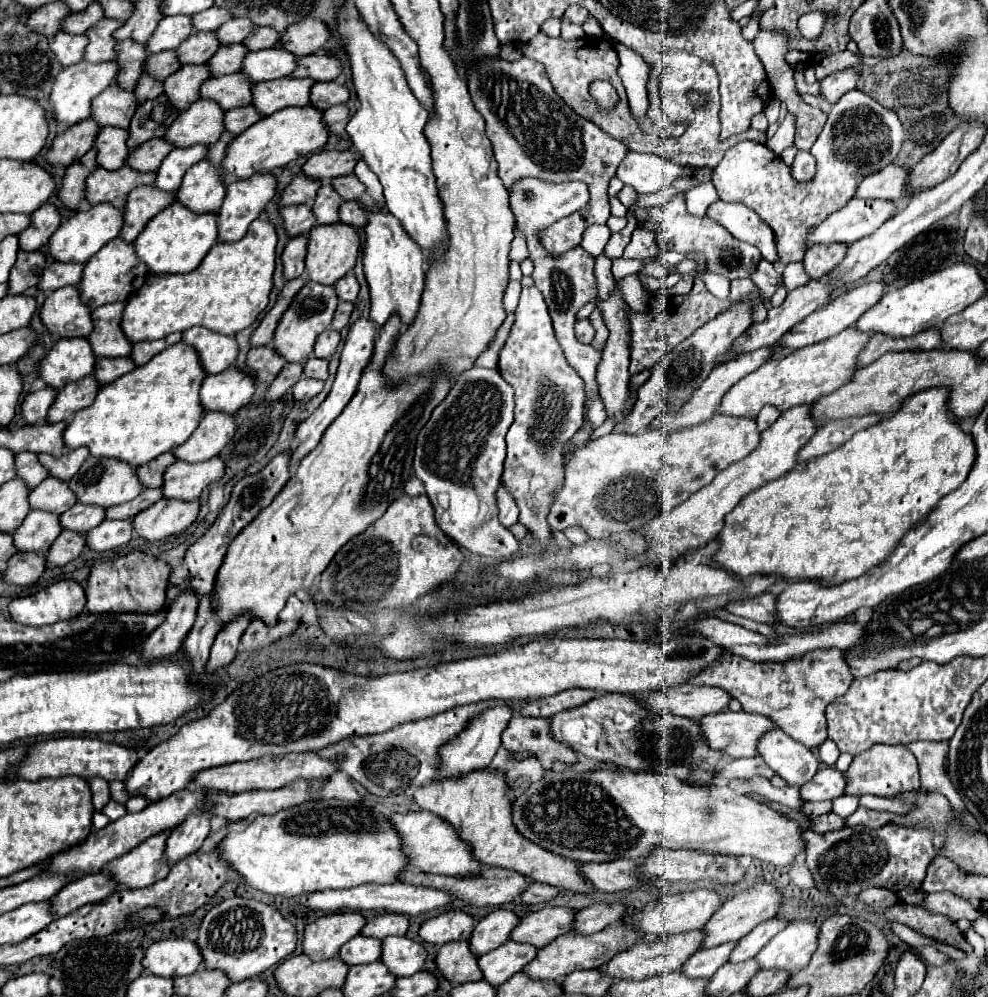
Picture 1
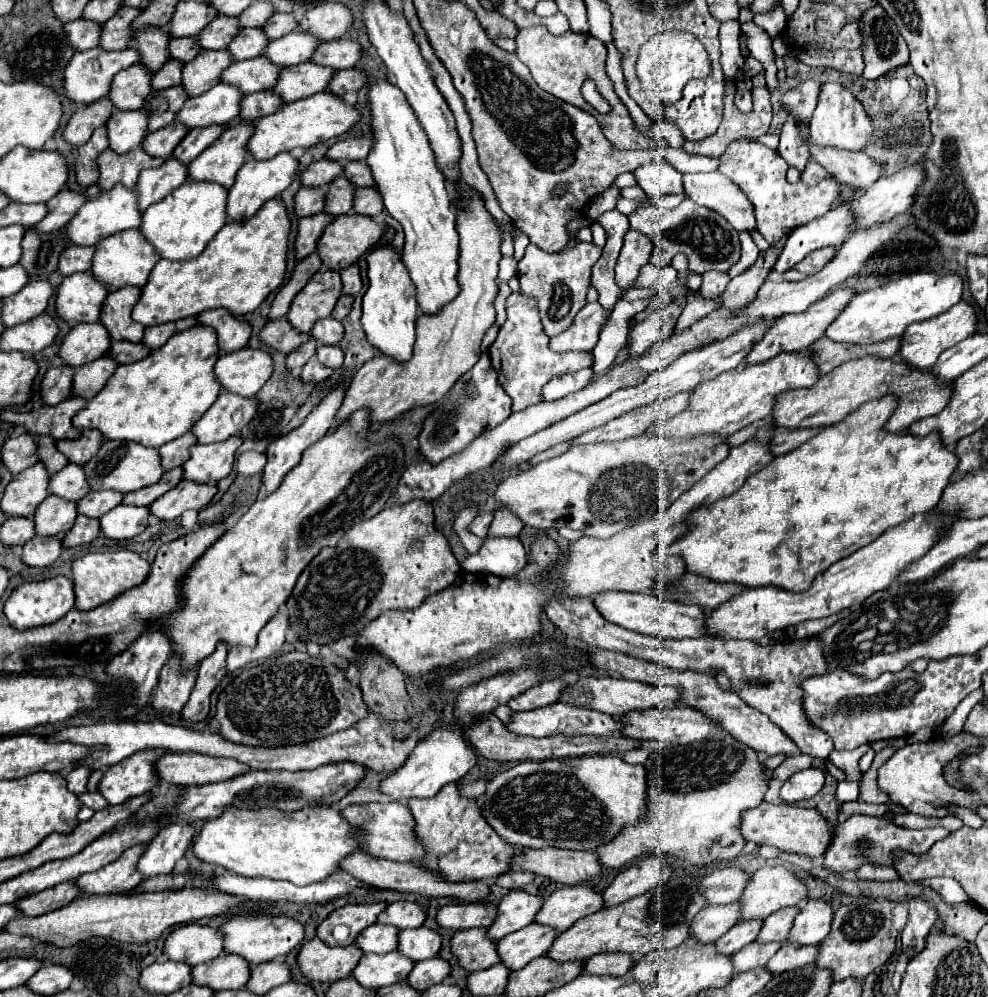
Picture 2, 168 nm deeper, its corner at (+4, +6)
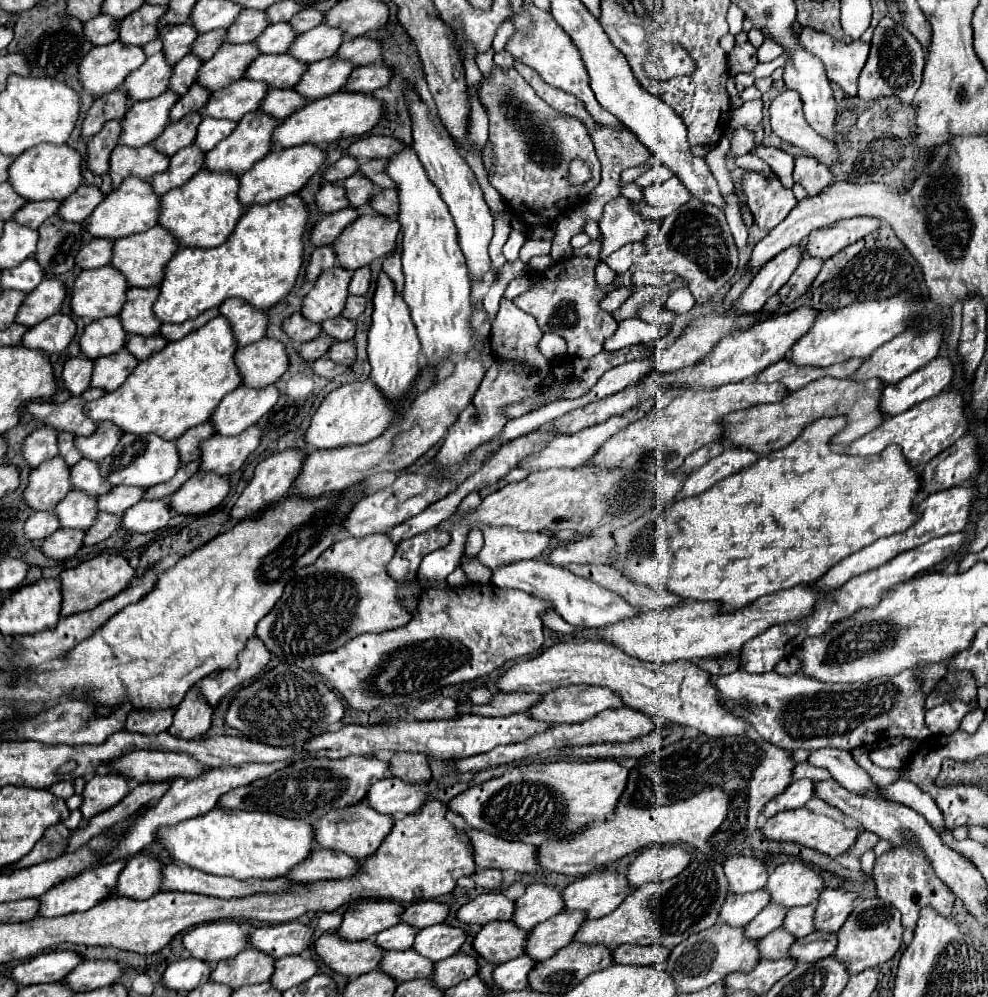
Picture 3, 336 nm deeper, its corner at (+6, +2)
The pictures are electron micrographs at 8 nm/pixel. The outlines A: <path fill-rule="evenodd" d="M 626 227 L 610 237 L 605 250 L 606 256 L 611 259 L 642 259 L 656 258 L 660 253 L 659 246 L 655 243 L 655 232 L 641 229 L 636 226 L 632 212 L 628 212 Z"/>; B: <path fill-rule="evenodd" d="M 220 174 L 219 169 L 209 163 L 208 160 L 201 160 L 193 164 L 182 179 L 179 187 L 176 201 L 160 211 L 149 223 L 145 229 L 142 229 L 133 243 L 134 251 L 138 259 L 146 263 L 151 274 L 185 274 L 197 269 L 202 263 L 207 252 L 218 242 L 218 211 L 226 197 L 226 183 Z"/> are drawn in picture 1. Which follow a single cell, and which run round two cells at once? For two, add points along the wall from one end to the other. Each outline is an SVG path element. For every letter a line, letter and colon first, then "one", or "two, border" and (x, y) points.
A: two, border (636, 226), (632, 230), (629, 241), (622, 251), (622, 256)
B: two, border (176, 200), (195, 212), (217, 212)

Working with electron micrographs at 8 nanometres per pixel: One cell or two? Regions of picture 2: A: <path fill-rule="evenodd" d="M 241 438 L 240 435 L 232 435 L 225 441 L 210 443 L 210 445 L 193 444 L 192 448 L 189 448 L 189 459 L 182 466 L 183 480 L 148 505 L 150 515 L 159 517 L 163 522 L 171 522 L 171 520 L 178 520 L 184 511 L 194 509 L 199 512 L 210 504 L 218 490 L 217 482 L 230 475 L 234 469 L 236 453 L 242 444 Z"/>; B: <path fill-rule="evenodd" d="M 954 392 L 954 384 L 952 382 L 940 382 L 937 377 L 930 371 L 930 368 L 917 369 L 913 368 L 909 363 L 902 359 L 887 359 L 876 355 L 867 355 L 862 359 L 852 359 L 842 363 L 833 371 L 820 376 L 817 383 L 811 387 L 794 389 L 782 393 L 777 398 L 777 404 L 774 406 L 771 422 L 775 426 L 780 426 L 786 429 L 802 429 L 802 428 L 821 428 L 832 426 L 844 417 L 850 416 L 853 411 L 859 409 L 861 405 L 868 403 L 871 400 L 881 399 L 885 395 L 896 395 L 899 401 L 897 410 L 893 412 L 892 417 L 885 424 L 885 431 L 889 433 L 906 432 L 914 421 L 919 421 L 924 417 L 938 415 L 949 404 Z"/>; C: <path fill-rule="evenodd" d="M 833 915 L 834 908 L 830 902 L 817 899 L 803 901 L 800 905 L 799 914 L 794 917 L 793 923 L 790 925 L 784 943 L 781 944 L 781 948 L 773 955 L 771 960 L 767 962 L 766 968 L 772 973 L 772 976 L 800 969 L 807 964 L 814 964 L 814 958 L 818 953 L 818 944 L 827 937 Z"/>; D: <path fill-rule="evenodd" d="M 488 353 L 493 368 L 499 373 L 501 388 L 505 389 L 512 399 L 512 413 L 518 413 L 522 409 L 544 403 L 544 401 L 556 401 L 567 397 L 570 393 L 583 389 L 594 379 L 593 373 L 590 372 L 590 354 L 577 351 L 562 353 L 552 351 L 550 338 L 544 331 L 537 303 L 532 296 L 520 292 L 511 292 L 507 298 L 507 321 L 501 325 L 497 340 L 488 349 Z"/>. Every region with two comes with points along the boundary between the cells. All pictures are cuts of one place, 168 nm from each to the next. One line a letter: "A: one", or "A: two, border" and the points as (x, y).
A: two, border (183, 479), (193, 480), (197, 483), (215, 484)
B: one
C: two, border (783, 943), (795, 943), (799, 946), (806, 944), (817, 945)
D: two, border (589, 368), (552, 379), (542, 389), (542, 397), (545, 400)

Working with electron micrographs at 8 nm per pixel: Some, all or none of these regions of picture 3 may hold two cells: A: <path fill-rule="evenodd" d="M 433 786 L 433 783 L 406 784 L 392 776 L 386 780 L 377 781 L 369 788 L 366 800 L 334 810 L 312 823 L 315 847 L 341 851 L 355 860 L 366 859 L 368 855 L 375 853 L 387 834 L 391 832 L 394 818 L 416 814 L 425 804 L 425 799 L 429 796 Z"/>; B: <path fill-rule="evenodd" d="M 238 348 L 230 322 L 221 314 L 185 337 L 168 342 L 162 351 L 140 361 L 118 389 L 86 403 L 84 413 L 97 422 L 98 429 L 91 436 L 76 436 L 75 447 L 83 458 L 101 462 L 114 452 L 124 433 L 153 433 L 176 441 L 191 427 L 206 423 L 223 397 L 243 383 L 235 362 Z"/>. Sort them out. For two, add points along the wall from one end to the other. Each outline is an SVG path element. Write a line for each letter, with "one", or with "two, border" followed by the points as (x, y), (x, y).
A: two, border (366, 800), (377, 812), (390, 814), (394, 817)
B: two, border (98, 424), (103, 420), (111, 420), (124, 432)

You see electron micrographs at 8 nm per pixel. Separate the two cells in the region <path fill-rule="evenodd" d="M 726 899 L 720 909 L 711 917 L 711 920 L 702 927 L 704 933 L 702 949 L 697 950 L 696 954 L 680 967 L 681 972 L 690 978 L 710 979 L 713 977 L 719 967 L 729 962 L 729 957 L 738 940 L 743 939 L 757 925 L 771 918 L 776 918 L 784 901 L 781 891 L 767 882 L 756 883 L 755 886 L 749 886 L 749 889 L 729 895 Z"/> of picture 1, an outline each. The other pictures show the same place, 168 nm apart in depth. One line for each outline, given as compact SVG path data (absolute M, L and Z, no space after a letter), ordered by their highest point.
M767 882L756 883L755 886L749 886L749 889L729 895L726 899L720 909L711 917L711 920L702 927L704 933L702 948L710 949L710 947L722 945L722 943L738 942L750 931L753 931L757 925L771 918L776 918L784 901L781 891Z
M737 942L722 943L710 949L697 950L696 954L680 967L680 970L690 978L710 979L719 967L729 962L736 945Z

